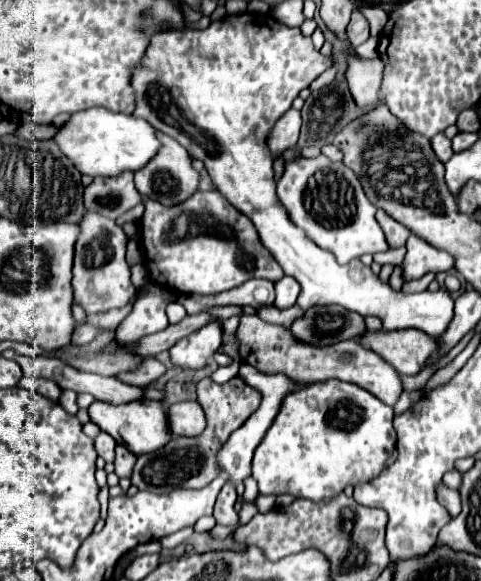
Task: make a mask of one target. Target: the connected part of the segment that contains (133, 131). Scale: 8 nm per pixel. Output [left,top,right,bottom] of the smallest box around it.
[55,107,161,177]

